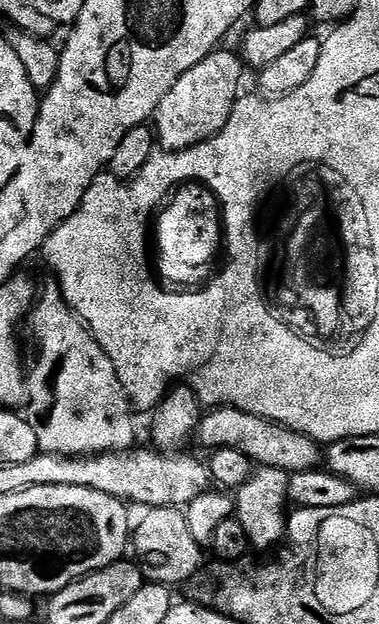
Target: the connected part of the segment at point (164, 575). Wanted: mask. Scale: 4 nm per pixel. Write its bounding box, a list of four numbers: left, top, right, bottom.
[130,506,202,588]

